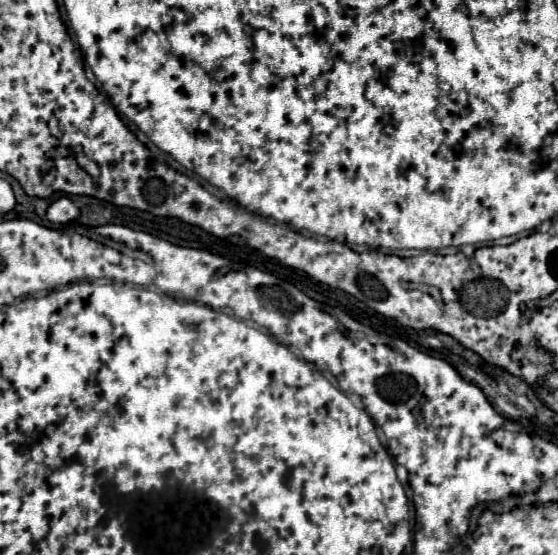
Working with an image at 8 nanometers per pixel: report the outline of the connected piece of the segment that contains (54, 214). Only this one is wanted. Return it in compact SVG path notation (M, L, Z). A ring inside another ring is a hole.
M59 197L51 203L51 207L47 209L47 219L51 223L71 223L79 217L79 209L67 199L67 197Z

